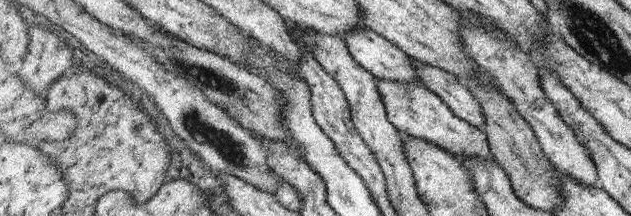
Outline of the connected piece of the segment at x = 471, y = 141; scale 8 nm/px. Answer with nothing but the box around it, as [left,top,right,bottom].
[376,79,495,160]

